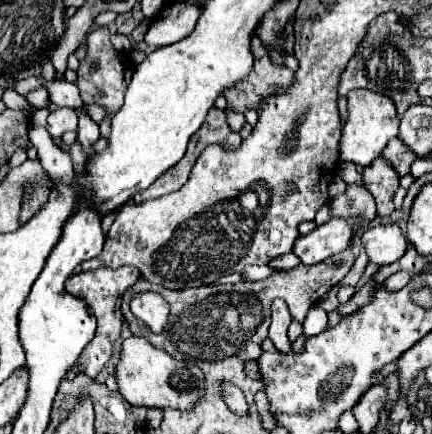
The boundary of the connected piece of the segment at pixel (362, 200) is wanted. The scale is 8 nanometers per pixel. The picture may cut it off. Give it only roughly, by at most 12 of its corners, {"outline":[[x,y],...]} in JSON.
{"outline":[[364,187],[348,190],[330,202],[332,216],[376,218],[376,203]]}

